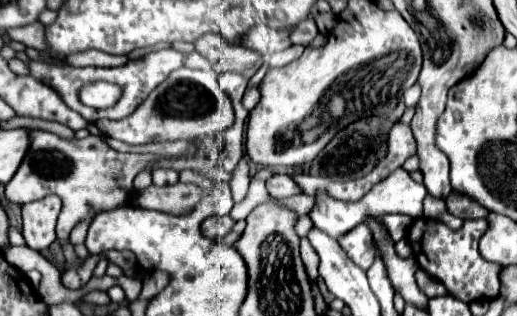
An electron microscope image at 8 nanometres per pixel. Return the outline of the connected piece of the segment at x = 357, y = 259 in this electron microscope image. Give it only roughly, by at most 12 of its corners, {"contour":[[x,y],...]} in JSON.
{"contour":[[356,226],[338,242],[356,266],[370,268],[376,256],[372,232]]}

